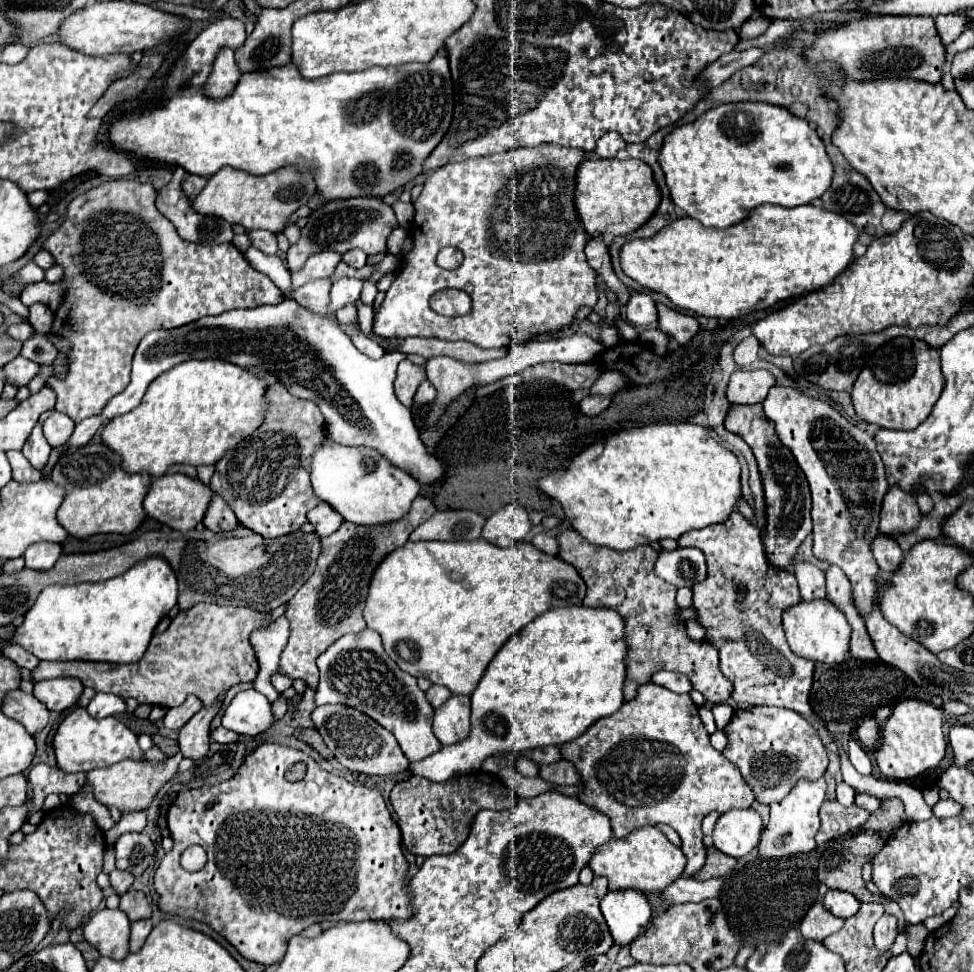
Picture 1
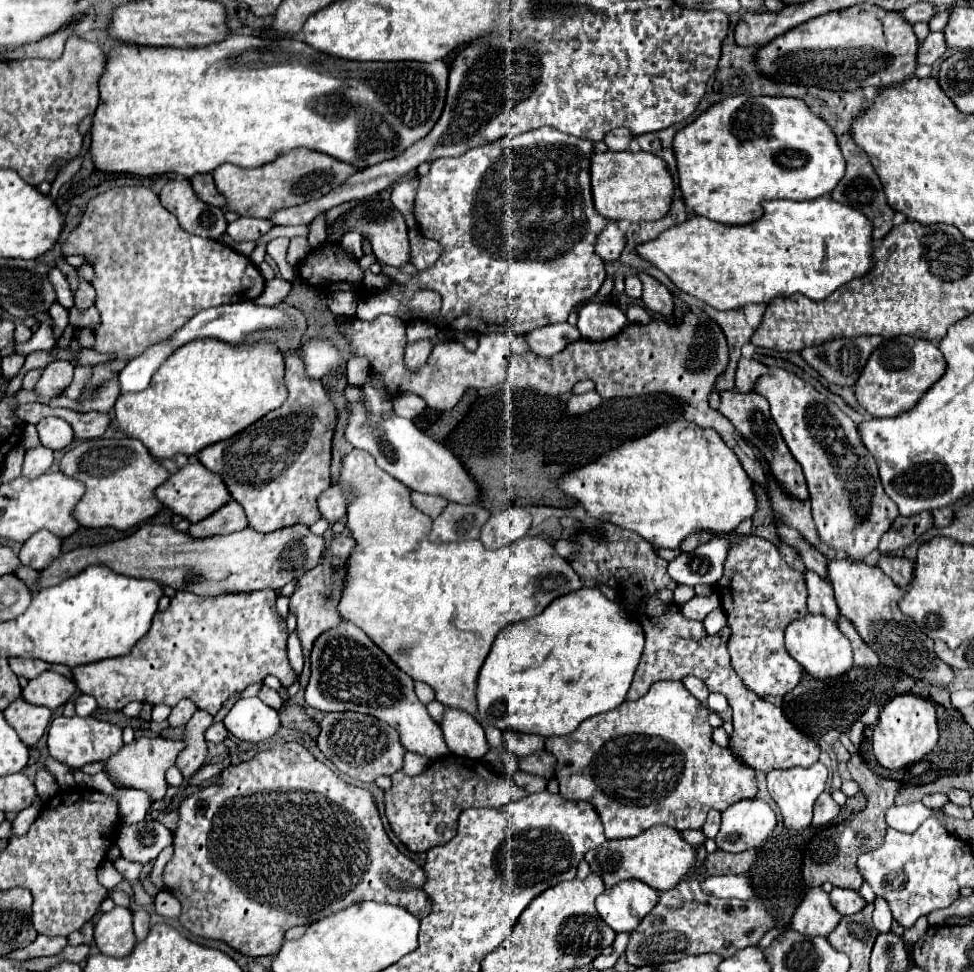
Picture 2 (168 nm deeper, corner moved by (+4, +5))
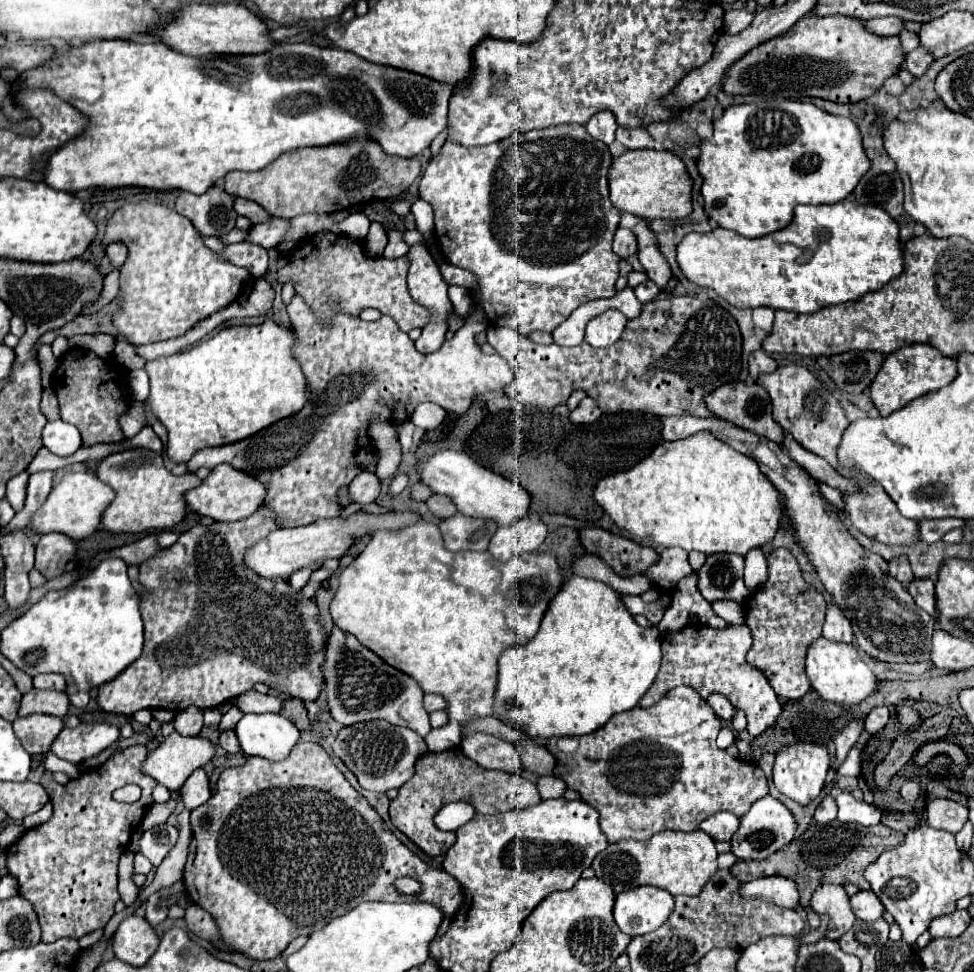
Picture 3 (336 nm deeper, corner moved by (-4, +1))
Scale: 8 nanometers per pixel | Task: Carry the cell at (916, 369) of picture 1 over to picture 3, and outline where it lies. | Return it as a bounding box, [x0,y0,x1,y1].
[870,343,956,417]

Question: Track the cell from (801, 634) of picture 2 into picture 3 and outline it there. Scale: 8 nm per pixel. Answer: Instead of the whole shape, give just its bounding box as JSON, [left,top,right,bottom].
[806,637,878,707]

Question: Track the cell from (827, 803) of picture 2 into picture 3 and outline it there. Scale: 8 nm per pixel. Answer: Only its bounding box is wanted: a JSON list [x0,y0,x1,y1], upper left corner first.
[814,797,838,823]

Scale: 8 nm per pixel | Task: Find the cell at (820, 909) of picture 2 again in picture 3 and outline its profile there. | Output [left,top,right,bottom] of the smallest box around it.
[810,885,856,939]

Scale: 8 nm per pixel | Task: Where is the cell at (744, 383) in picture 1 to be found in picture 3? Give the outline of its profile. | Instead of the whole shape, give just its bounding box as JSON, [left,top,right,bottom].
[748,349,776,381]

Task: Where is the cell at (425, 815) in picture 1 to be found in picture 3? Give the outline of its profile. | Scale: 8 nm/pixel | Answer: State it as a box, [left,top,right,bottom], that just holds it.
[390,747,540,857]

